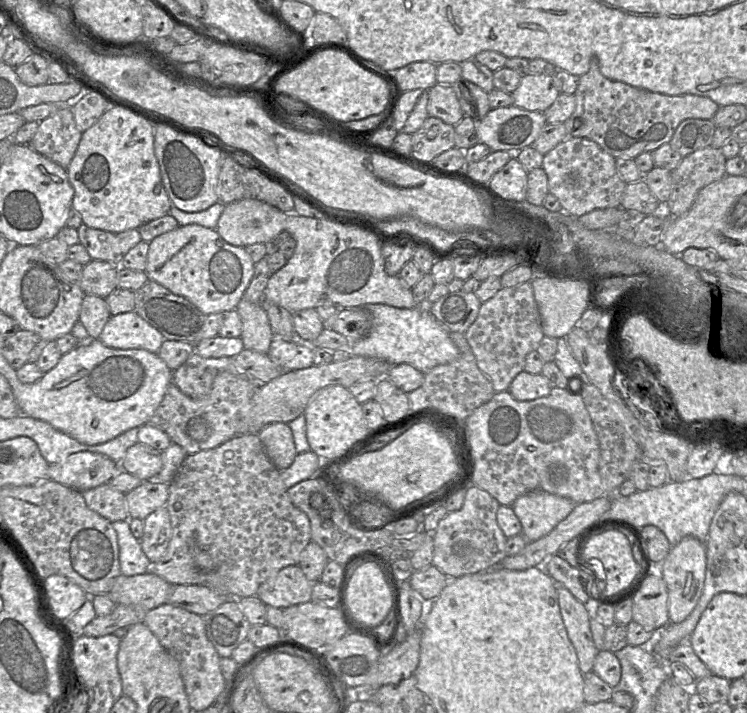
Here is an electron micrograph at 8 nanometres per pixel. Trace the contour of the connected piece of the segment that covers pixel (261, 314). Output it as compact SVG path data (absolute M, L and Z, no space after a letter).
M241 299L235 309L242 321L244 349L267 354L274 334L267 313L261 303Z

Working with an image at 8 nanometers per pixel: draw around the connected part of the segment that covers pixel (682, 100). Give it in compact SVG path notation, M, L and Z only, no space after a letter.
M591 60L589 71L579 77L578 86L574 93L576 107L573 114L564 125L568 137L588 138L596 142L605 152L614 158L635 159L643 152L653 152L661 145L669 143L679 124L686 119L712 120L720 106L706 96L681 94L667 95L637 88L621 81L605 77L600 69L598 60Z

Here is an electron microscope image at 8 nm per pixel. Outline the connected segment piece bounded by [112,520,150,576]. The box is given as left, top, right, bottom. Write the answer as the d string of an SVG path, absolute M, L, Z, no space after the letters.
M129 520L112 522L117 534L121 574L134 576L149 571L150 561L129 526Z

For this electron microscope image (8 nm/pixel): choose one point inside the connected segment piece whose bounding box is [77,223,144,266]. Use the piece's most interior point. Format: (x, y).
(112, 247)

